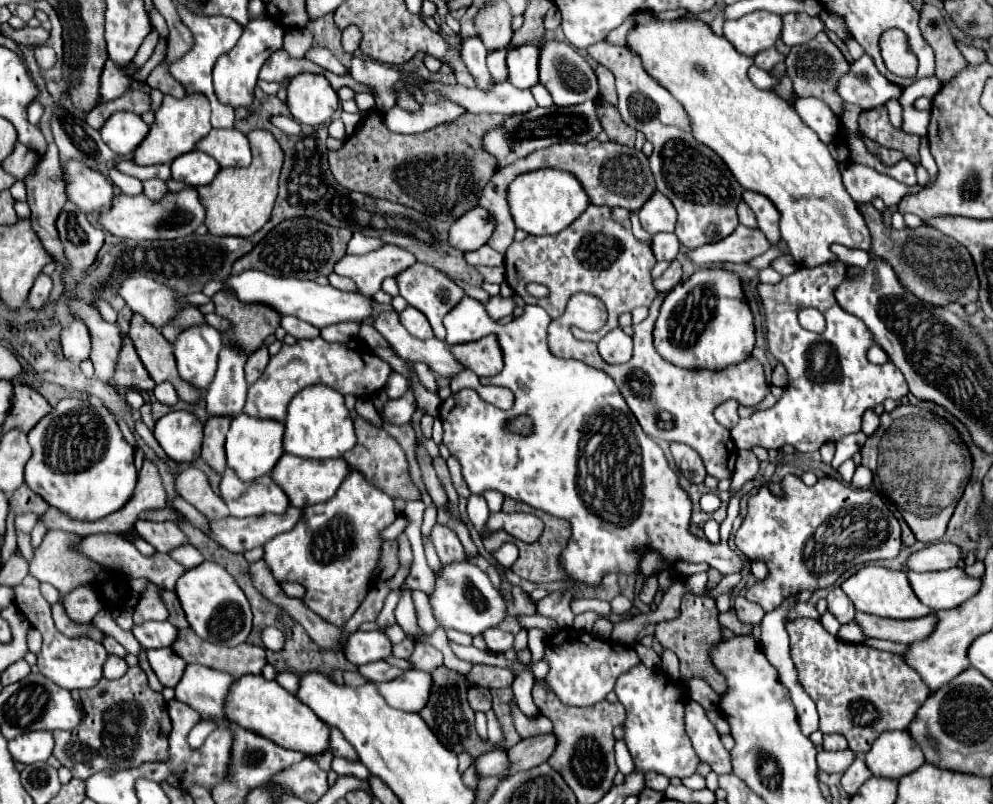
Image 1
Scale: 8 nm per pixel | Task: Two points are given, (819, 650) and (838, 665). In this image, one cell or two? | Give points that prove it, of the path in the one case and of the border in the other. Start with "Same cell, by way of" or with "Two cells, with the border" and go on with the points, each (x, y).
Same cell, by way of (822, 665)

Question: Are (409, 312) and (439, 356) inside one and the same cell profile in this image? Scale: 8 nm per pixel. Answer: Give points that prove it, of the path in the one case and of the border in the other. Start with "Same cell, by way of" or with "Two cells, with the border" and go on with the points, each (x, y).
Two cells, with the border (399, 314), (399, 318), (402, 322), (402, 325), (404, 325), (404, 327), (414, 337), (426, 340), (431, 339), (431, 336), (433, 336)

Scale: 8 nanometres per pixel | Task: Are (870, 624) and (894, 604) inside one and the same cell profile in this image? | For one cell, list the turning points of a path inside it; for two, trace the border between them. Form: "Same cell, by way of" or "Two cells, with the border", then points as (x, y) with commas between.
Two cells, with the border (857, 612), (862, 612), (870, 615), (877, 615), (881, 618), (901, 620), (919, 619), (920, 617), (925, 617), (936, 613)

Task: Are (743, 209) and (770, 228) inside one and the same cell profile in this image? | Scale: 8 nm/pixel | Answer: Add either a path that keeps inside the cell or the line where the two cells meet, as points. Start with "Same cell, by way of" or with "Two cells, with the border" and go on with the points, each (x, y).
Two cells, with the border (743, 200), (748, 204), (748, 207), (752, 209), (753, 214), (756, 216), (759, 229)

